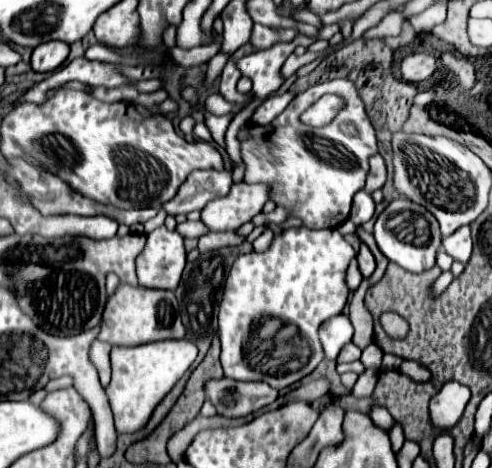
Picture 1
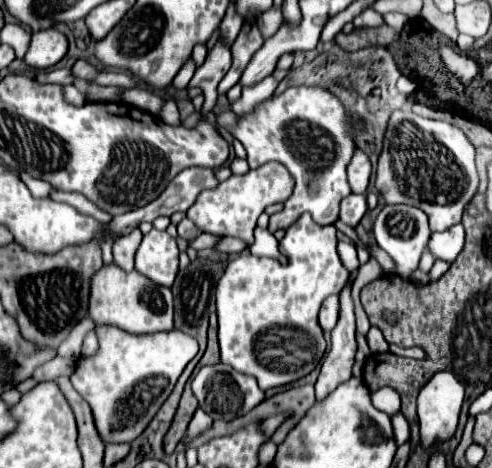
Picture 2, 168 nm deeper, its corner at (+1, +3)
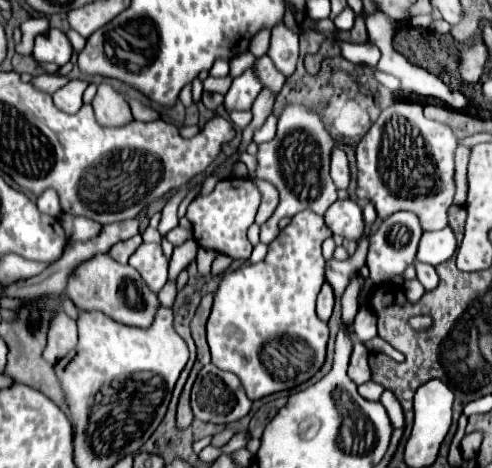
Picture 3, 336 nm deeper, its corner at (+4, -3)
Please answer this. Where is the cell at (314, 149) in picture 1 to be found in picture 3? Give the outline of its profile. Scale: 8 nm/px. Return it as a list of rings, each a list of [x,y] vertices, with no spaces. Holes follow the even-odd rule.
[[[289,104],[281,112],[275,138],[259,146],[259,166],[249,174],[251,178],[263,178],[271,182],[279,190],[279,206],[259,232],[263,244],[269,244],[279,234],[279,220],[291,218],[307,208],[315,210],[317,214],[325,214],[325,210],[337,200],[337,188],[329,176],[331,150],[333,140],[317,112],[311,112],[299,104]]]

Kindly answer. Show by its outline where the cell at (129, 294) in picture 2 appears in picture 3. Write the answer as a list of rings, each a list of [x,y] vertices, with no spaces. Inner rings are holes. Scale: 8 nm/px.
[[[99,254],[99,258],[91,258],[91,262],[83,262],[79,270],[67,280],[65,294],[75,302],[79,310],[101,310],[109,318],[129,324],[129,326],[149,326],[153,322],[155,310],[159,306],[157,294],[153,294],[143,282],[141,274],[131,268],[115,262],[109,254]]]

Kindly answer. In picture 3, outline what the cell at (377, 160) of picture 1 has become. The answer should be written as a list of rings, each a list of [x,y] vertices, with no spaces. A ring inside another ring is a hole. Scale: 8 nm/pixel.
[[[335,148],[331,152],[331,178],[337,188],[349,186],[349,162],[341,148]]]

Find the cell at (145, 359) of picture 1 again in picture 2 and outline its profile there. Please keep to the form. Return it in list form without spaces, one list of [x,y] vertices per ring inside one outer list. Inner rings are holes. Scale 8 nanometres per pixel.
[[[96,326],[96,334],[100,342],[98,354],[78,360],[70,380],[90,404],[104,444],[132,442],[144,432],[170,396],[186,364],[198,354],[198,342],[180,330],[134,336],[120,328]]]

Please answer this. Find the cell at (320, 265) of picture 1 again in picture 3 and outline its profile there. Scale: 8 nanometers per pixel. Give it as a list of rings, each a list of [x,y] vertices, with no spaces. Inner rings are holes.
[[[303,210],[269,244],[265,260],[225,274],[217,288],[207,322],[211,362],[237,374],[251,400],[297,388],[325,362],[329,326],[315,314],[315,298],[325,282],[321,242],[329,236],[323,216]]]

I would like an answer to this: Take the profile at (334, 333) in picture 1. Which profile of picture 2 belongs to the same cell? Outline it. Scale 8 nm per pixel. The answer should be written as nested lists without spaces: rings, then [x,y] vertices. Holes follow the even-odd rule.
[[[338,296],[326,298],[326,304],[322,304],[322,310],[320,310],[320,326],[322,326],[324,334],[330,334],[336,328],[336,324],[338,324],[338,312],[340,312]]]

